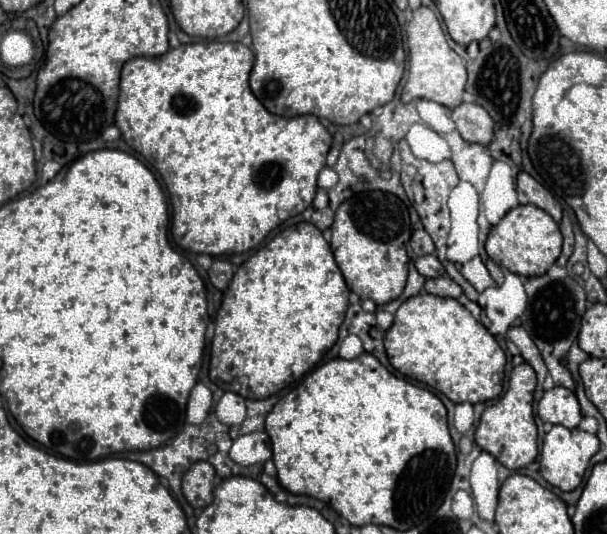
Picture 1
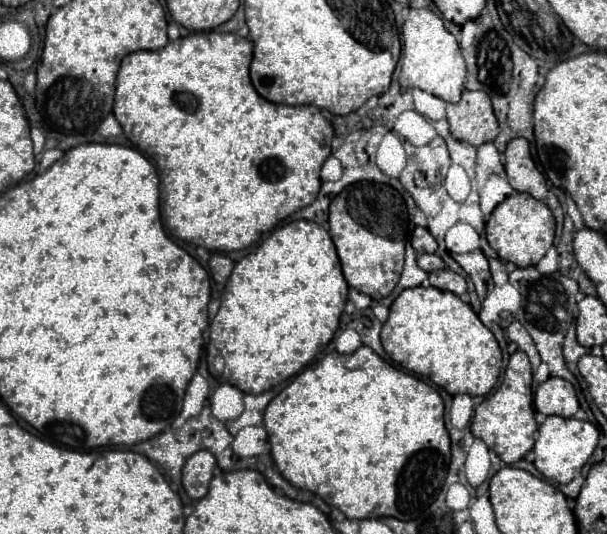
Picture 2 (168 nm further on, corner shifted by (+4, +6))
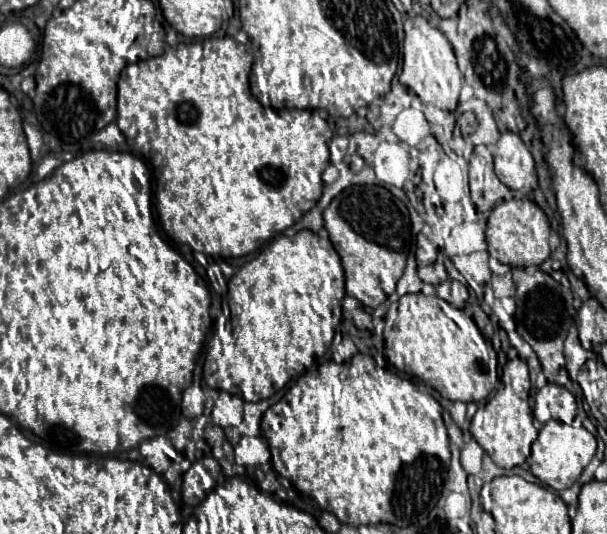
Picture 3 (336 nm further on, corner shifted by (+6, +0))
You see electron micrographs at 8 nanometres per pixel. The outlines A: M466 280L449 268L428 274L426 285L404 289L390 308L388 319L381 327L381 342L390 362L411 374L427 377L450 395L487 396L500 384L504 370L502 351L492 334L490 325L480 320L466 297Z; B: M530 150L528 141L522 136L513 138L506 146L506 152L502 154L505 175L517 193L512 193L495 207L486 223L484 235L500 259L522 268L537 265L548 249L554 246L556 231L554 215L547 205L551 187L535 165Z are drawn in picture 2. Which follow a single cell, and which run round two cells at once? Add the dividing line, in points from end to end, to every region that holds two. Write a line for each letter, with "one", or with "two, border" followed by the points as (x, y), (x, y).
A: two, border (426, 285), (449, 290), (463, 297)
B: two, border (517, 192), (528, 192), (535, 198), (546, 201)

